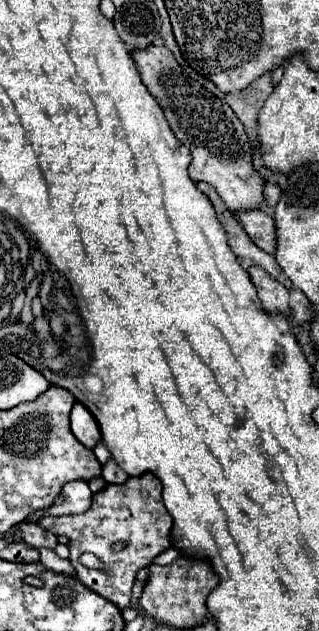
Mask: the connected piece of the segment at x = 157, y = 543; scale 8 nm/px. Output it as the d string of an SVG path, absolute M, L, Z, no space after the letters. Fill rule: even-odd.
M144 474L140 478L128 478L126 484L108 484L102 492L94 494L92 506L88 512L82 514L68 514L68 516L46 516L38 522L42 528L52 530L56 536L66 536L72 566L76 568L76 576L86 584L90 590L98 592L106 600L114 602L118 608L130 608L132 584L136 572L150 566L152 560L170 548L170 532L172 532L172 516L168 514L162 502L162 484L156 476ZM126 540L128 546L120 552L112 550L114 542ZM84 552L96 554L106 570L90 570L80 562Z

